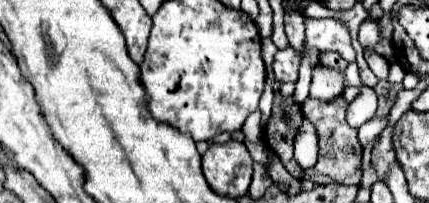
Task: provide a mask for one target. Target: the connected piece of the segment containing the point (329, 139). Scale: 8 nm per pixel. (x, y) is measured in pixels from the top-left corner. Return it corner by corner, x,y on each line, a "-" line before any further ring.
308,98
302,102
304,116
314,124
316,136
318,136
318,162
312,174
312,182
318,186
326,184
348,184
348,186
360,186
362,180
362,146
358,142
358,130
348,126
346,122
346,108
348,102
344,98
336,98
334,102
320,102
314,98

